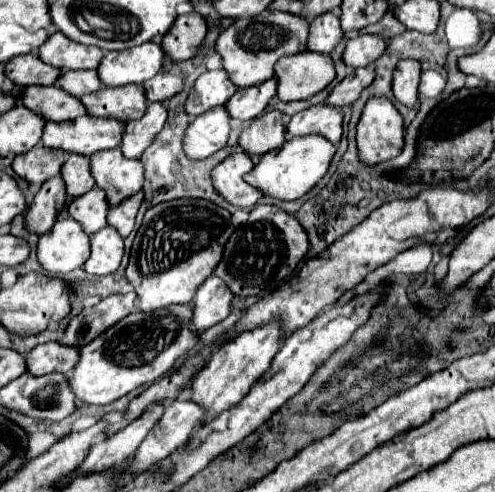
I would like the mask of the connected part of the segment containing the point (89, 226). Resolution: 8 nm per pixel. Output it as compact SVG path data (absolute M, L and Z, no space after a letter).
M94 187L92 191L88 191L88 193L70 201L68 215L84 227L84 233L94 235L96 231L100 231L108 225L106 223L108 209L110 207L108 207L108 201L104 199L104 191Z

